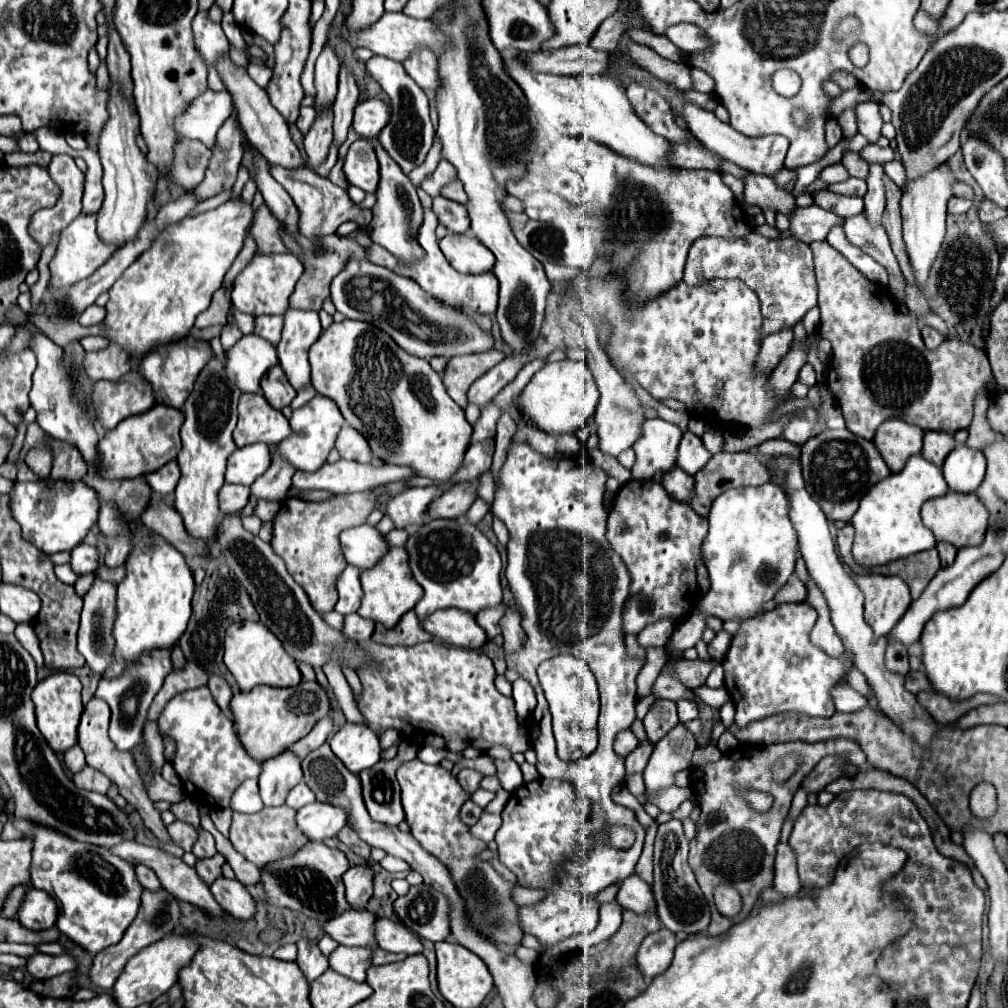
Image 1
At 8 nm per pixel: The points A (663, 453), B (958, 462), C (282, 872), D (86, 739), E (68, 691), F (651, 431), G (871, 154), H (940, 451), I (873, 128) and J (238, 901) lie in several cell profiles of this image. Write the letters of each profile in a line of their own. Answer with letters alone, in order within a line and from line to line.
A F
B
C
D
E
G
H
I
J

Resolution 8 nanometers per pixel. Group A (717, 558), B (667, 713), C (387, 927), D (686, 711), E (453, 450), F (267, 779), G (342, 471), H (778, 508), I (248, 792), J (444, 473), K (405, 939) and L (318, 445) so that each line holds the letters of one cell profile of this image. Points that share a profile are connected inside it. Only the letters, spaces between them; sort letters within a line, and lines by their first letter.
A H
B
C K
D
E J
F
G
I
L

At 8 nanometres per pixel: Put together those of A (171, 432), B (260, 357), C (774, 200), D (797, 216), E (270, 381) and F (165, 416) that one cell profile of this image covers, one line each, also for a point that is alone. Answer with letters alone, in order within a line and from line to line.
A F
B
C
D
E

